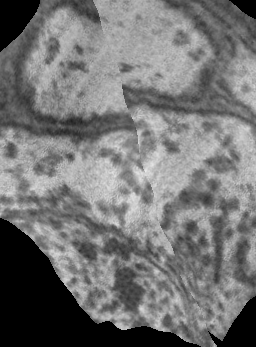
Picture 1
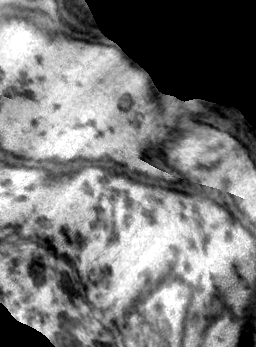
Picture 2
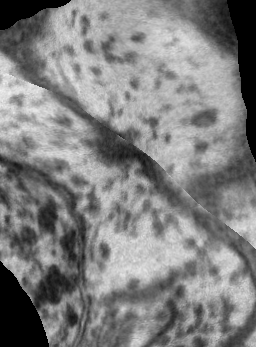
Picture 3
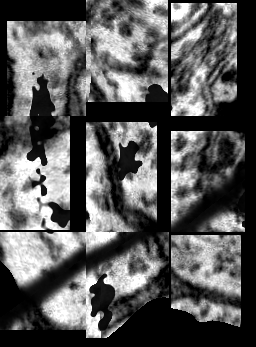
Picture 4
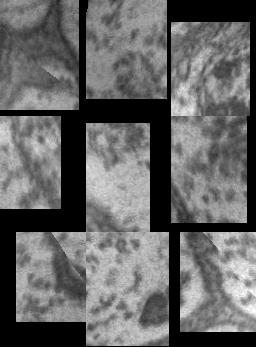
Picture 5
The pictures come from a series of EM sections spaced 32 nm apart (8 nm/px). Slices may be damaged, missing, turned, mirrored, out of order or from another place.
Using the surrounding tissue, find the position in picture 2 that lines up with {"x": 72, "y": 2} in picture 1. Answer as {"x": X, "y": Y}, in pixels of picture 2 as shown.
{"x": 24, "y": 24}

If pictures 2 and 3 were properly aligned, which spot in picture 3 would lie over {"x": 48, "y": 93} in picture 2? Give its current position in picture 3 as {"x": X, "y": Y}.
{"x": 131, "y": 69}

